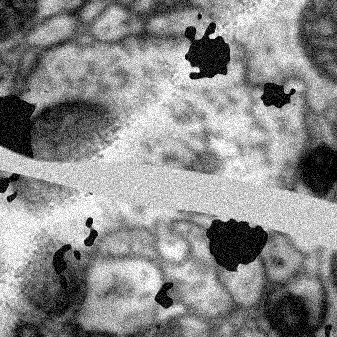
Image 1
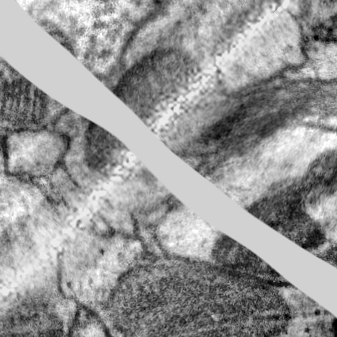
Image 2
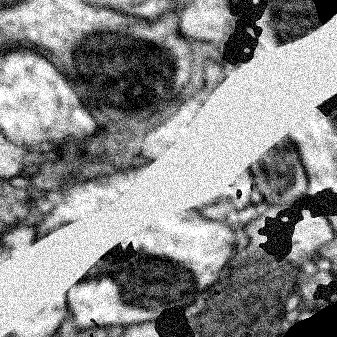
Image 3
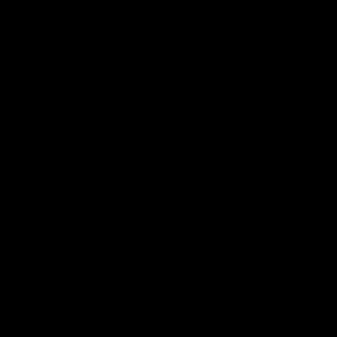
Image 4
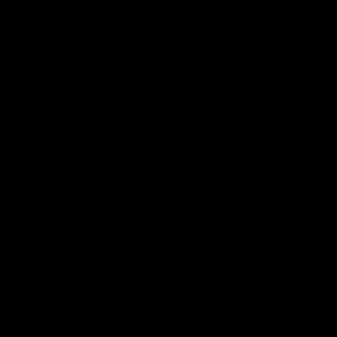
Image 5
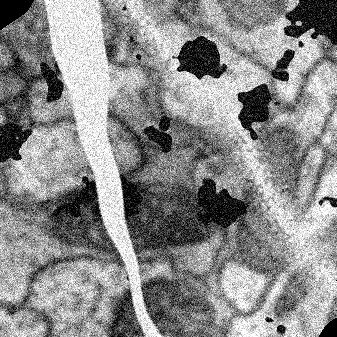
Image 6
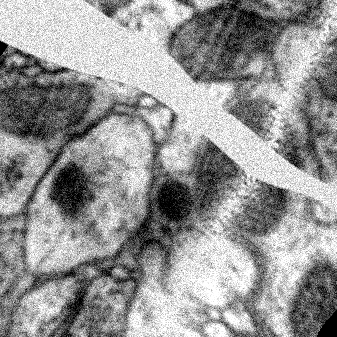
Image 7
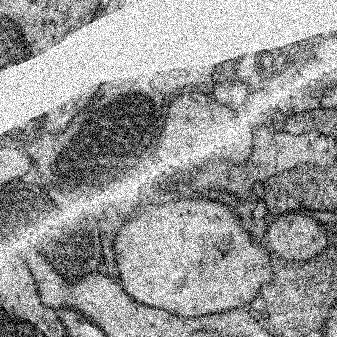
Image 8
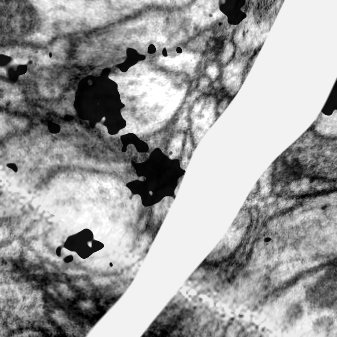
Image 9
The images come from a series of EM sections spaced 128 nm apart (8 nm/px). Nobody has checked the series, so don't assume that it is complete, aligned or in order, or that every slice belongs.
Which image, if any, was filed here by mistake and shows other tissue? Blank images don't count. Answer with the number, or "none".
1

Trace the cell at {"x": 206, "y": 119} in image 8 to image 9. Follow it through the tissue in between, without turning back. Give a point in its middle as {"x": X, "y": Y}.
{"x": 129, "y": 101}

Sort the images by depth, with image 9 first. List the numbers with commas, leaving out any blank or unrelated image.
9, 6, 8, 7, 3, 2

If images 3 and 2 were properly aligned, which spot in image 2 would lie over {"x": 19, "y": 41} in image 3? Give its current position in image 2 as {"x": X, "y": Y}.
{"x": 232, "y": 14}

